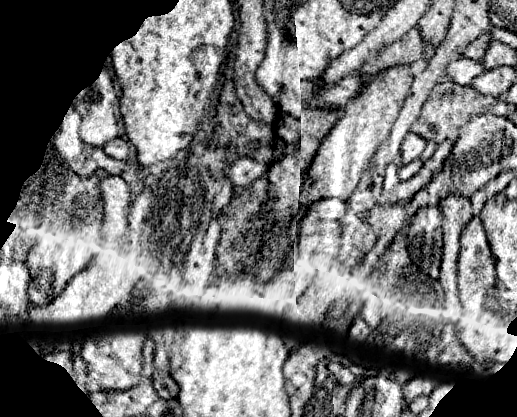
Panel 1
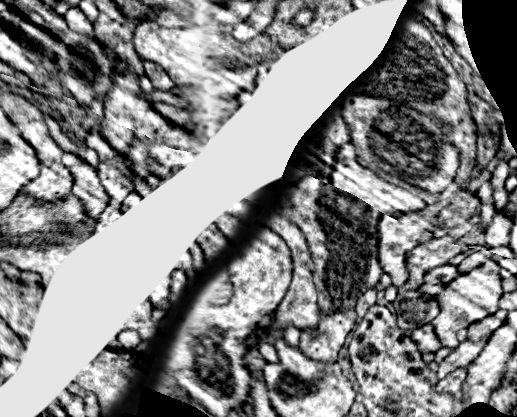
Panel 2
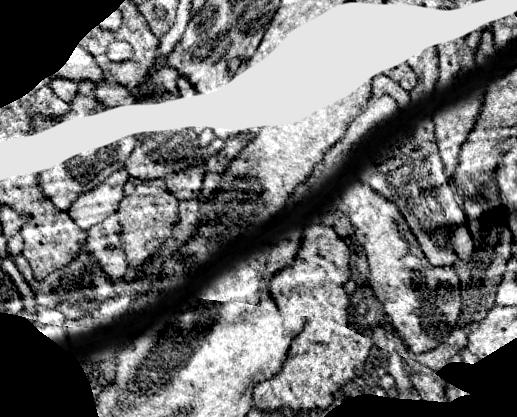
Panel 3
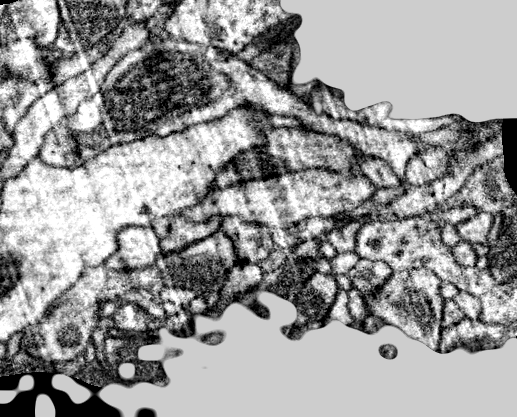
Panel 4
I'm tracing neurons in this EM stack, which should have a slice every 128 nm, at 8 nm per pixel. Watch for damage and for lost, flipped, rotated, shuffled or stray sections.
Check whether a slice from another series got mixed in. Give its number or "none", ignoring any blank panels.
2

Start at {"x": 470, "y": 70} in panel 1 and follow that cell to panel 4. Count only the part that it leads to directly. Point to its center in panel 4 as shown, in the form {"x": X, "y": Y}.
{"x": 451, "y": 238}

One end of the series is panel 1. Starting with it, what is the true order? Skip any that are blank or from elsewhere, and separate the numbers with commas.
1, 4, 3

